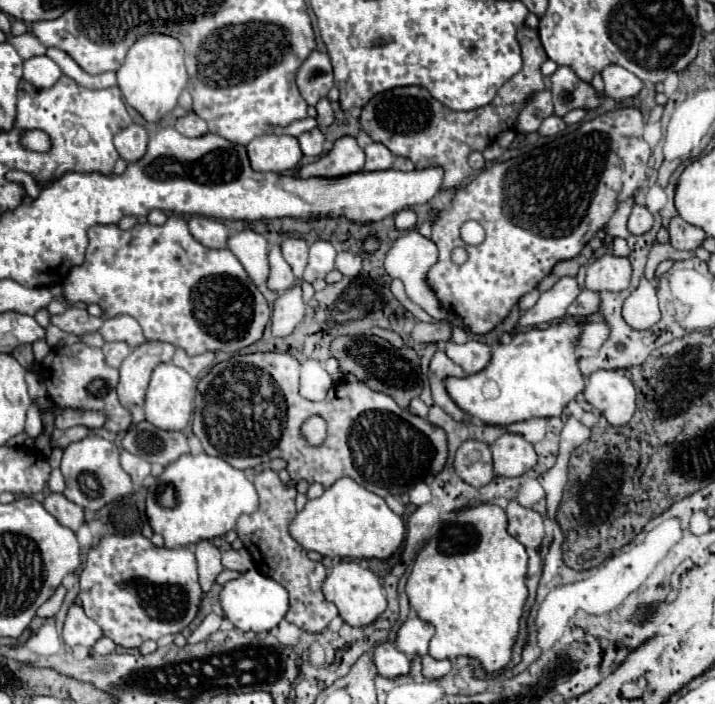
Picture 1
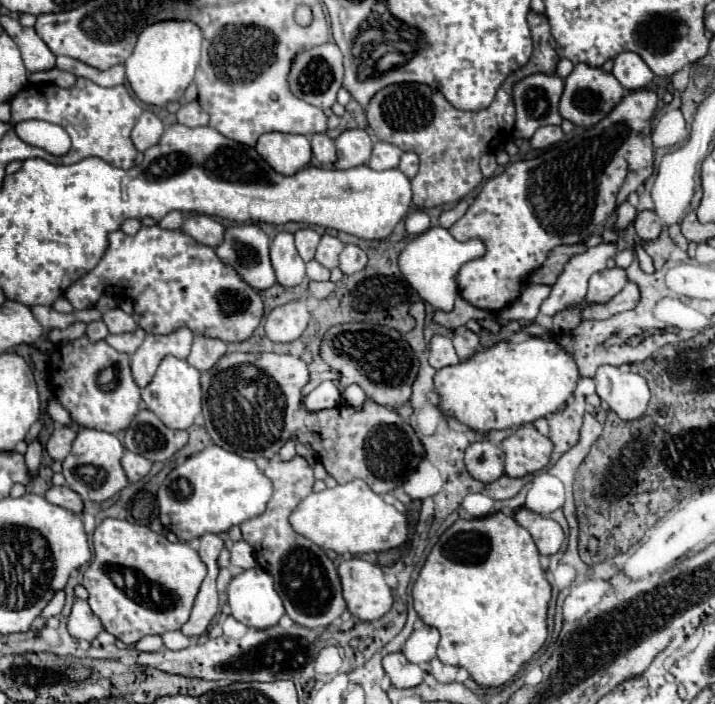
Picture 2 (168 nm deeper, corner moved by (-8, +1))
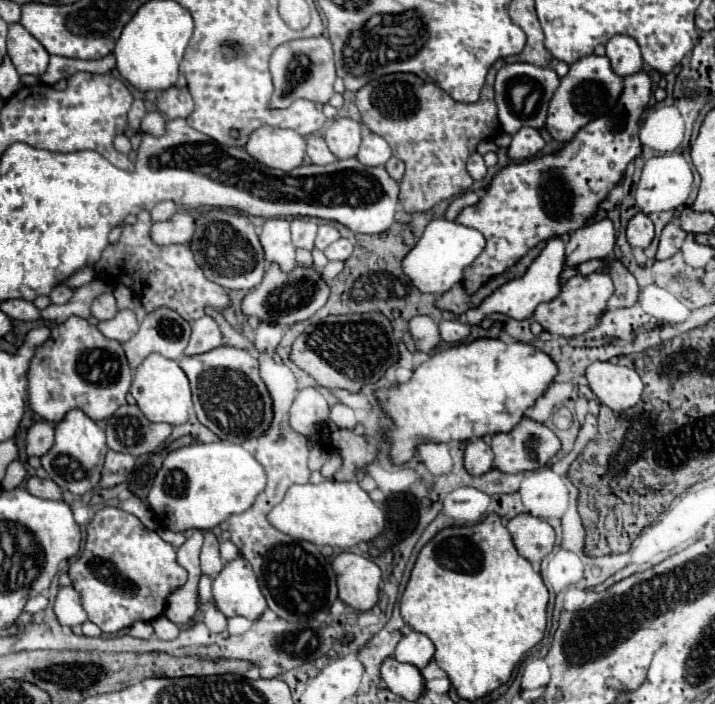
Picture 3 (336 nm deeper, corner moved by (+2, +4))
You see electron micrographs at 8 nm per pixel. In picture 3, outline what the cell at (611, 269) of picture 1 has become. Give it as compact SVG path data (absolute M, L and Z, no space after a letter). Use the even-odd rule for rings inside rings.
M593 272L589 276L577 274L567 280L567 284L561 288L557 298L543 302L535 308L533 320L539 322L547 332L557 336L571 338L571 336L585 334L589 328L593 328L599 322L599 316L603 314L611 294L613 294L613 280L607 272Z

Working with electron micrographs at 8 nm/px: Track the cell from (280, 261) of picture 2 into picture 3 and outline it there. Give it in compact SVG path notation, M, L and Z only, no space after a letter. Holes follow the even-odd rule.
M271 218L261 228L261 246L265 250L265 260L279 264L283 272L295 268L295 246L291 244L289 222L283 218Z

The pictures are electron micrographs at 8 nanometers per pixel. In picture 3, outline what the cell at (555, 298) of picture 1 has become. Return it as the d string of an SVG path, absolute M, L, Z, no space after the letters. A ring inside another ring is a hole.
M611 220L593 222L571 234L571 240L565 244L565 266L561 272L561 284L577 274L577 266L597 258L607 258L615 248L615 228Z

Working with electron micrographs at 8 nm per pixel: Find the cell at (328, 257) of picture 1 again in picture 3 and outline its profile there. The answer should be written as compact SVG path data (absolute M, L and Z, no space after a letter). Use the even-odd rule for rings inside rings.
M321 224L319 232L317 232L317 240L315 240L315 248L317 250L325 250L331 242L335 242L339 238L339 232L333 224Z

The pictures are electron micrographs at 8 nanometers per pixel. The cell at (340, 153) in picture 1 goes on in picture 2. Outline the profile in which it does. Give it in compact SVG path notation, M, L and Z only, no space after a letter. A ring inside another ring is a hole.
M347 129L337 139L335 145L339 149L339 159L335 163L337 169L351 169L363 165L371 157L371 137L365 129Z

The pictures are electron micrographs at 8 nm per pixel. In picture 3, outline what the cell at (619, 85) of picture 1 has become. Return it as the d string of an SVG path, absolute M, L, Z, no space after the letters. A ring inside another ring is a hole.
M613 36L607 42L607 58L611 62L611 68L617 76L625 78L631 74L637 74L643 70L643 58L639 52L639 46L629 36Z

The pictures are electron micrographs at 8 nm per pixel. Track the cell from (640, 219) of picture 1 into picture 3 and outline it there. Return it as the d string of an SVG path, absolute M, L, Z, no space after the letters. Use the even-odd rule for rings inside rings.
M635 214L627 224L627 240L631 246L647 248L653 240L653 222L647 214Z

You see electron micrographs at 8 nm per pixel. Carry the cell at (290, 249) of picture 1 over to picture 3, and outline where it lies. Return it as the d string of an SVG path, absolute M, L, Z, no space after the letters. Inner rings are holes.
M293 218L291 220L291 236L293 236L293 246L295 248L307 248L313 250L317 234L317 222L311 218Z

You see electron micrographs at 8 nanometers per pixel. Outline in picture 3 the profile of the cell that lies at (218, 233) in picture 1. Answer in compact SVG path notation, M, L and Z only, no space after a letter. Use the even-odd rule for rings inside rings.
M185 212L173 214L169 222L153 222L151 238L157 244L187 244L195 234L195 218Z

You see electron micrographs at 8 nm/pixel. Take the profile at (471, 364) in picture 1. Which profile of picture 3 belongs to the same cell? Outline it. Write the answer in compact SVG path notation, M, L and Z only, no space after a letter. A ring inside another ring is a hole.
M445 320L439 324L439 332L441 332L441 338L449 344L455 344L455 342L461 342L467 338L471 326L465 324L465 322L459 322L459 320Z

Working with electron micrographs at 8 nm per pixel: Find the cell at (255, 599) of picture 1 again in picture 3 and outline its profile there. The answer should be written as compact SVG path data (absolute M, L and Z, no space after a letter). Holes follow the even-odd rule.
M245 558L229 562L219 572L213 580L213 598L227 618L245 616L249 620L257 620L267 608L257 576Z

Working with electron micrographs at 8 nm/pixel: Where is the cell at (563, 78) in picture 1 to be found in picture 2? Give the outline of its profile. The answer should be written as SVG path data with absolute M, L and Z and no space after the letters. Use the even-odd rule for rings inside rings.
M585 63L575 65L573 73L565 79L565 91L561 95L559 103L559 113L563 119L569 119L577 127L591 127L599 123L611 109L623 99L623 87L621 83L607 71L599 67L589 67Z

